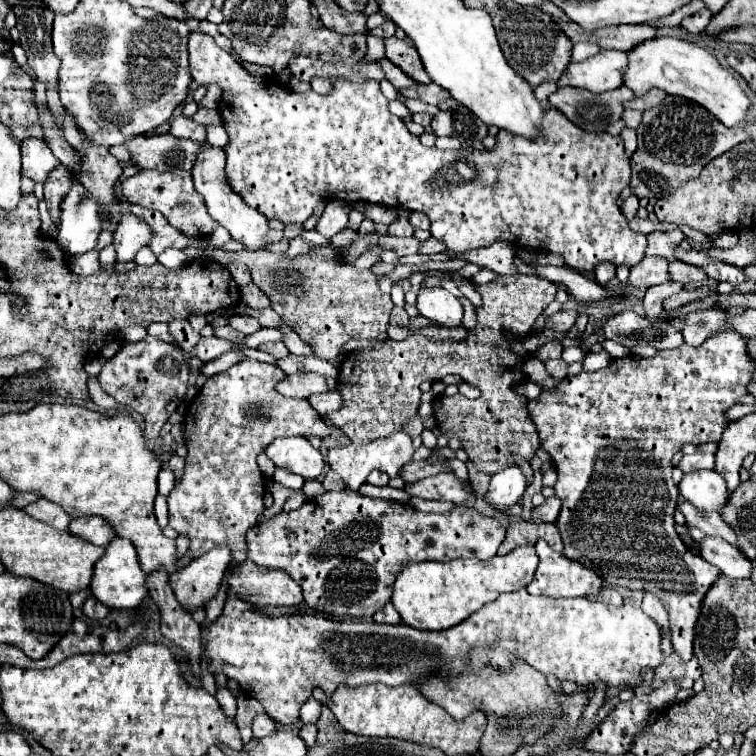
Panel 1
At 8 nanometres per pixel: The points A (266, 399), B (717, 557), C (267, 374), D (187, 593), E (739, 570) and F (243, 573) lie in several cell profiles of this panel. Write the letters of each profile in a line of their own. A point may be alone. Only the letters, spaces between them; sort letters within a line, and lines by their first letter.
A C
B E
D
F

